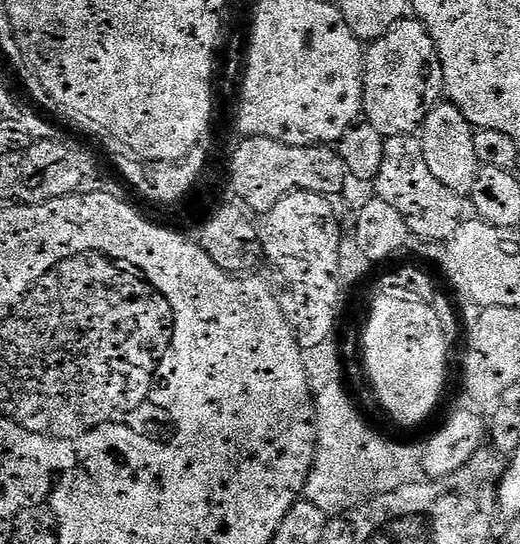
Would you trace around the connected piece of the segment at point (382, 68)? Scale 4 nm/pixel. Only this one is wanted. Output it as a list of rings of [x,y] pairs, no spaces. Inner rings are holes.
[[[417,17],[402,19],[365,48],[362,115],[384,136],[412,135],[444,95],[444,73],[436,45]]]

